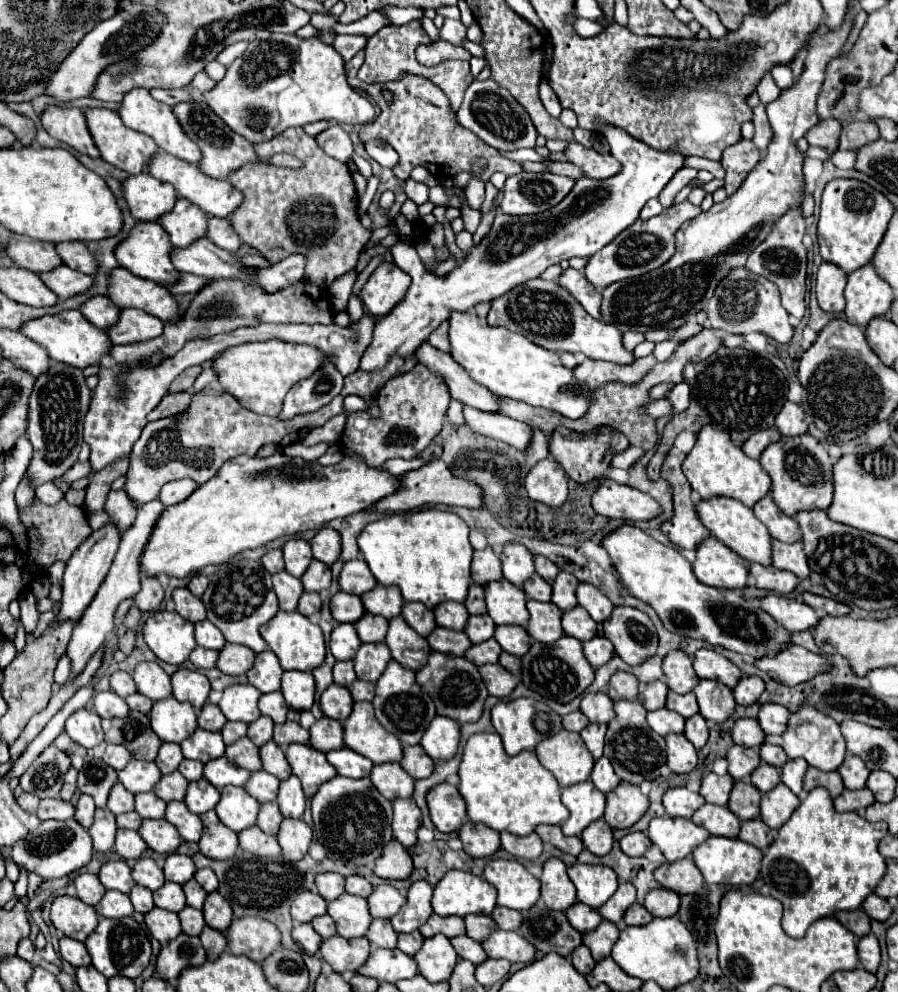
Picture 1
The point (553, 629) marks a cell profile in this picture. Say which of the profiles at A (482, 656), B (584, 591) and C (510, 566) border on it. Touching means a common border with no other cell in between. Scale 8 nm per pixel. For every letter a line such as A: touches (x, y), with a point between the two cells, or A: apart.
A: apart
B: apart
C: apart

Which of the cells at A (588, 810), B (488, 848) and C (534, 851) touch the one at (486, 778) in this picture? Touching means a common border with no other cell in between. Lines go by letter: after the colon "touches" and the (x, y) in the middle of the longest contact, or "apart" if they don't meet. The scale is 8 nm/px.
A: touches (563, 805)
B: touches (485, 825)
C: touches (516, 834)

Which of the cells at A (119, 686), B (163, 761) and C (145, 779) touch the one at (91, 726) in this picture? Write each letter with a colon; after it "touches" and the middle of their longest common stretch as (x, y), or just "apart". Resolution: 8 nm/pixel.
A: apart
B: apart
C: apart

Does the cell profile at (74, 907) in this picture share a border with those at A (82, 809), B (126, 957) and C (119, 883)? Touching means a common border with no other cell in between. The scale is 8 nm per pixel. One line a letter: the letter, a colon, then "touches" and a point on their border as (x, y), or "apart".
A: apart
B: touches (93, 930)
C: apart

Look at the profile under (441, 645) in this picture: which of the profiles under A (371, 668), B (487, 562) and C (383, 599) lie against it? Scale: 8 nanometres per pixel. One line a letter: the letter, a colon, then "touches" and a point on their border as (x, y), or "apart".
A: apart
B: apart
C: apart

